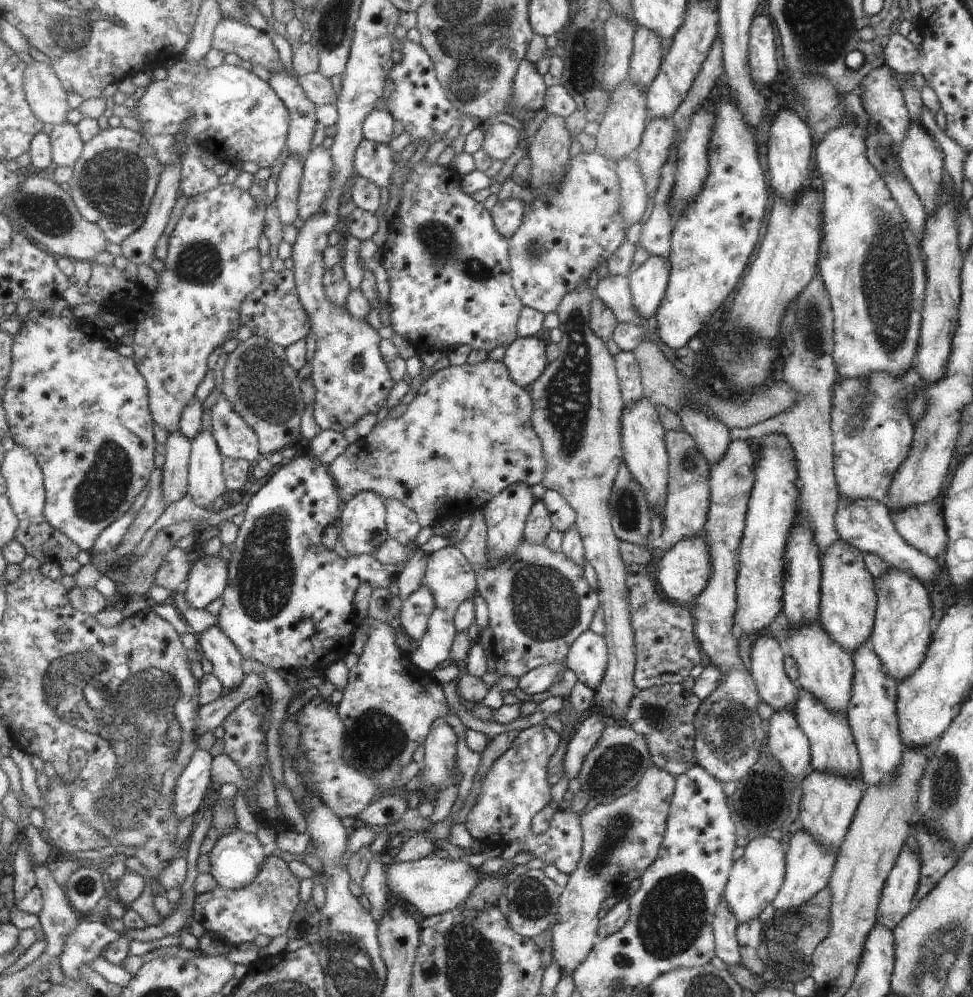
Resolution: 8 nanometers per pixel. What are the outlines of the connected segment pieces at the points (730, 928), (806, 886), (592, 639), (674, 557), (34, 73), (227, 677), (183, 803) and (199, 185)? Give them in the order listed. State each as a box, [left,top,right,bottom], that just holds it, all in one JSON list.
[[713,902,742,971],[771,830,836,912],[568,630,610,692],[655,533,712,608],[26,60,73,127],[198,626,248,691],[177,750,214,820],[181,141,222,198]]

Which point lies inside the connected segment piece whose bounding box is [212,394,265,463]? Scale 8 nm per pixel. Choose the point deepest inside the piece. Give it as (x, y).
(238, 440)

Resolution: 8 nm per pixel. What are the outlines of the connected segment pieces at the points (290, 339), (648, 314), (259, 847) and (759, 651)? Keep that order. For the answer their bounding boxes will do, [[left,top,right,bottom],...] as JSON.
[[241,269,313,350],[630,256,672,319],[211,830,269,889],[750,636,800,712]]

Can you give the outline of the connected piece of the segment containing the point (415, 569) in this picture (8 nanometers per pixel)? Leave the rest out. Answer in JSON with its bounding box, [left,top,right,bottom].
[398,548,431,602]

